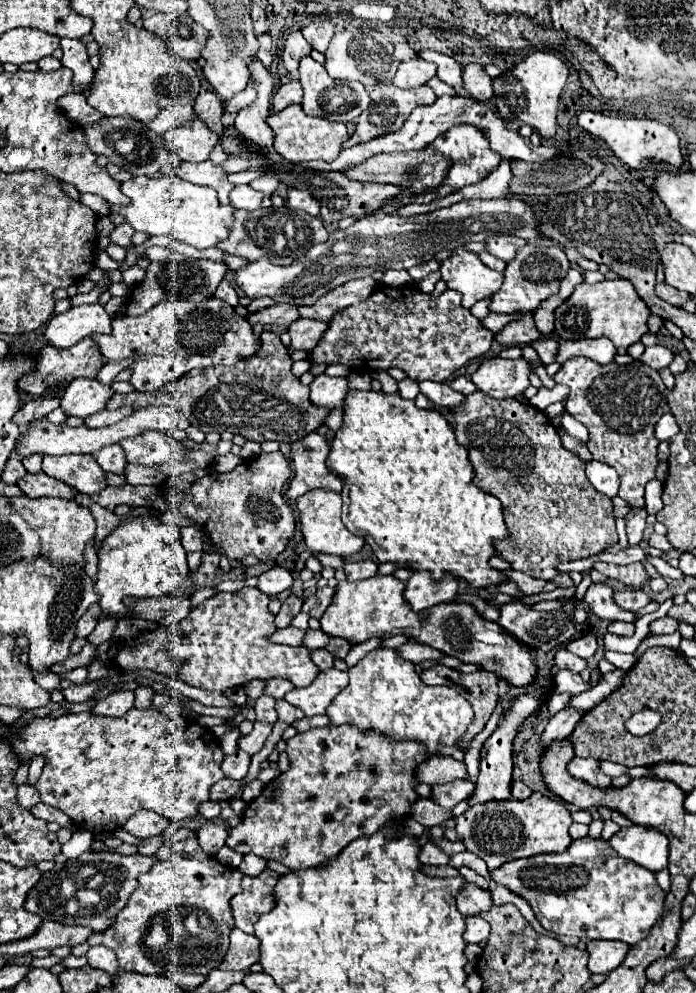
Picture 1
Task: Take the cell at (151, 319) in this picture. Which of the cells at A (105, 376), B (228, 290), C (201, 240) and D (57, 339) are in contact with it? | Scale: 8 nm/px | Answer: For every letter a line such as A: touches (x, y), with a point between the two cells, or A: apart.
A: touches (124, 357)
B: touches (223, 301)
C: apart
D: touches (109, 332)

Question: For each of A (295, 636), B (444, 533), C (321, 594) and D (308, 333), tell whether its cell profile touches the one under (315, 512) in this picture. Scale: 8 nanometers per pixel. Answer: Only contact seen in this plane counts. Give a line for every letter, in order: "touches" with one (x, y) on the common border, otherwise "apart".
A: apart
B: touches (345, 524)
C: apart
D: apart

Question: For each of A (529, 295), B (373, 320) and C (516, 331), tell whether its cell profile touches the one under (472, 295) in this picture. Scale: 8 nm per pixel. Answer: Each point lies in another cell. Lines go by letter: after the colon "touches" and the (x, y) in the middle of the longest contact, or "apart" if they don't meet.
A: touches (501, 285)
B: touches (461, 297)
C: apart

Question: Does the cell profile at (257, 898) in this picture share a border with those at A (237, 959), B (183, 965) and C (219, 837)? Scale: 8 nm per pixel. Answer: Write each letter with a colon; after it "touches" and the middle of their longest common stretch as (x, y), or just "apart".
A: touches (241, 930)
B: touches (232, 897)
C: apart

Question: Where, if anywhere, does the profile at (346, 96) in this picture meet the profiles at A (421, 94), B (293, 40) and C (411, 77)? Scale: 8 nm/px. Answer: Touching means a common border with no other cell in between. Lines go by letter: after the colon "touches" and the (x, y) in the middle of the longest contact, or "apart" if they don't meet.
A: touches (363, 110)
B: touches (298, 64)
C: apart

